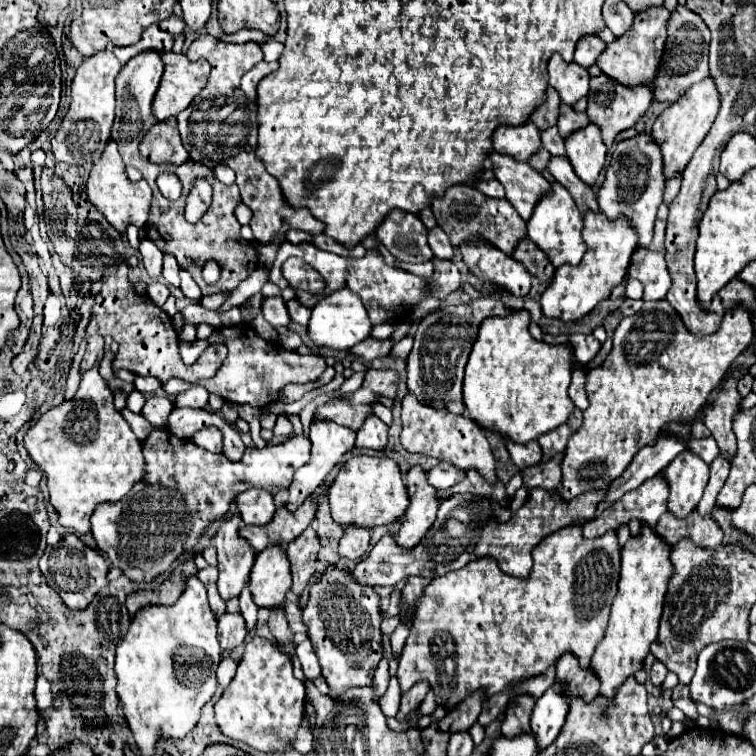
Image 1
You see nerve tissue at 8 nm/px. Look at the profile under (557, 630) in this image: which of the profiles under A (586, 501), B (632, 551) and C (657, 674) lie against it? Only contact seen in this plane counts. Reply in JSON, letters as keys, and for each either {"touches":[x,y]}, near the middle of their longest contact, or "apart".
{"A":{"touches":[531,557]},"B":{"touches":[610,609]},"C":"apart"}

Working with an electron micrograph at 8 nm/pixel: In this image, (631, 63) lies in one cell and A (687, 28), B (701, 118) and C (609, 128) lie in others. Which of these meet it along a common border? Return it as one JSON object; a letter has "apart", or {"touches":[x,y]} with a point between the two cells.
{"A":{"touches":[664,50]},"B":"apart","C":{"touches":[625,85]}}

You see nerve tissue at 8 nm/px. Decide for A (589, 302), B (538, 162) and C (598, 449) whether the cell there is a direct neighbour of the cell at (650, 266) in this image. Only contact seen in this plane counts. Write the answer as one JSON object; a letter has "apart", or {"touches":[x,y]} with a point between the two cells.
{"A":{"touches":[630,260]},"B":"apart","C":{"touches":[654,300]}}

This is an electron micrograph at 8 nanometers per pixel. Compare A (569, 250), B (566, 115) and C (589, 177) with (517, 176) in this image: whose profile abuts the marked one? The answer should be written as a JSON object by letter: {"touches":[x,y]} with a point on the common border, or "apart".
{"A":{"touches":[539,201]},"B":"apart","C":"apart"}

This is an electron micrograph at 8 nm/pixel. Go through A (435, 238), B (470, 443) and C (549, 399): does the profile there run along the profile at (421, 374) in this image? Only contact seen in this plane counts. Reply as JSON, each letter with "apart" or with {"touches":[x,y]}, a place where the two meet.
{"A":"apart","B":{"touches":[434,406]},"C":{"touches":[470,353]}}

